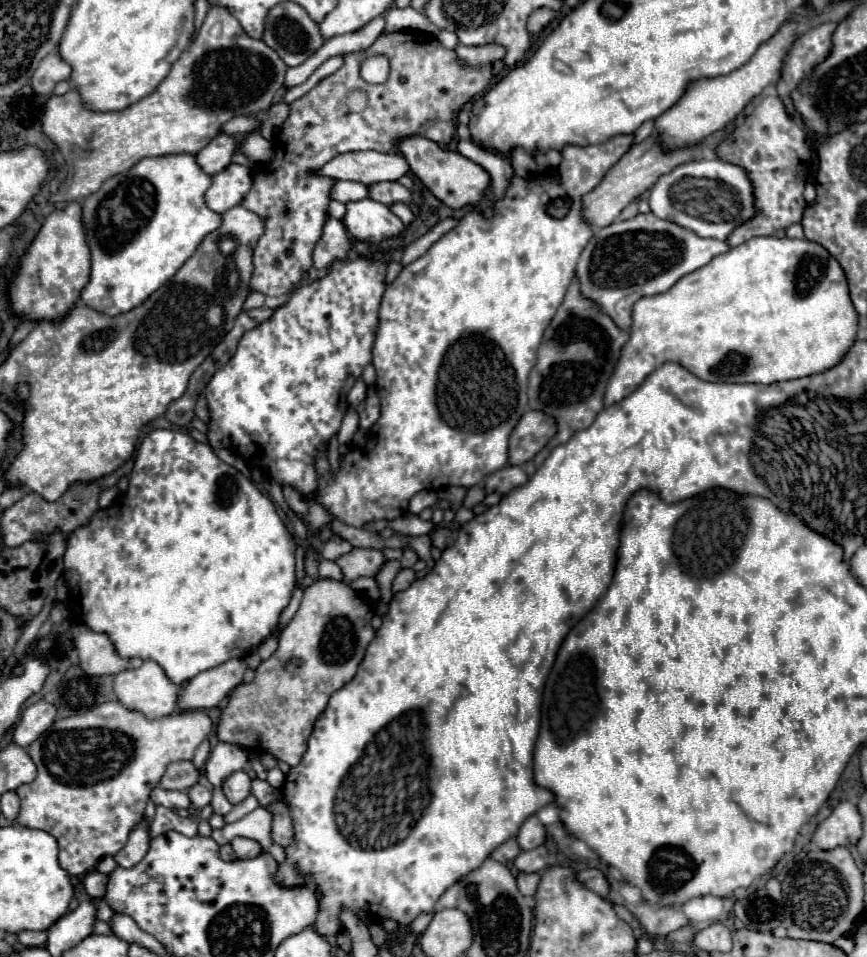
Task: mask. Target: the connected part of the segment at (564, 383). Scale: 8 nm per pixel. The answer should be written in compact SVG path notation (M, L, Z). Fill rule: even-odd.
M574 277L568 293L558 307L552 323L548 325L540 351L538 363L530 373L528 383L528 405L530 409L546 411L558 421L558 433L534 459L536 465L558 445L566 443L576 431L592 425L596 415L604 409L604 391L620 359L624 343L630 339L628 331L622 331L614 321L596 309L596 305L582 297L578 279Z

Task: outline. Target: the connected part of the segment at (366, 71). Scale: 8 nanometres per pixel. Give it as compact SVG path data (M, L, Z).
M384 55L366 57L360 63L360 77L366 83L384 83L388 73L390 73L390 63L388 63L388 59Z

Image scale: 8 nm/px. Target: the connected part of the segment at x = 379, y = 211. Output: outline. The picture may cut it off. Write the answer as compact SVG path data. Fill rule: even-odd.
M374 199L348 203L344 225L348 227L348 233L354 239L372 243L382 243L384 239L402 237L404 233L404 223L390 211L390 207Z

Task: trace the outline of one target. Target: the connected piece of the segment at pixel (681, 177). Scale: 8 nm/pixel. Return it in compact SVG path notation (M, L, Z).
M700 159L678 165L650 189L650 209L656 217L674 221L702 237L726 241L728 235L756 215L754 185L744 167L724 159Z

